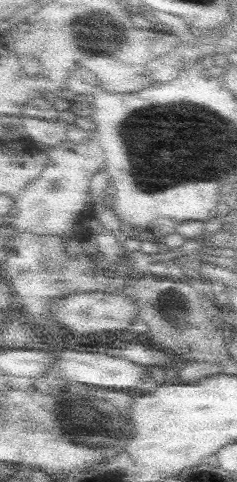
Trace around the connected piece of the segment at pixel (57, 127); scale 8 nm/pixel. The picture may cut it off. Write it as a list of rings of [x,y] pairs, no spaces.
[[[24,117],[22,126],[28,138],[47,150],[67,139],[66,132],[71,125],[60,119],[50,122],[44,119]]]

